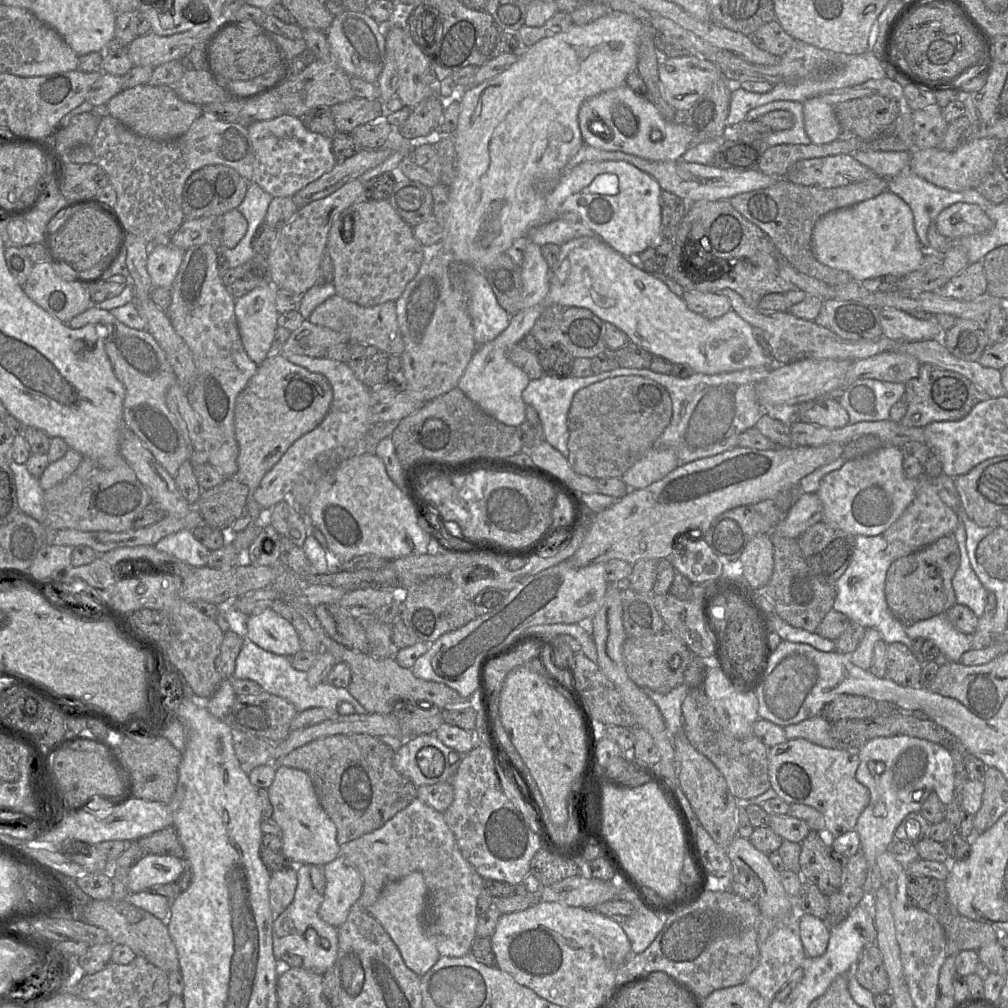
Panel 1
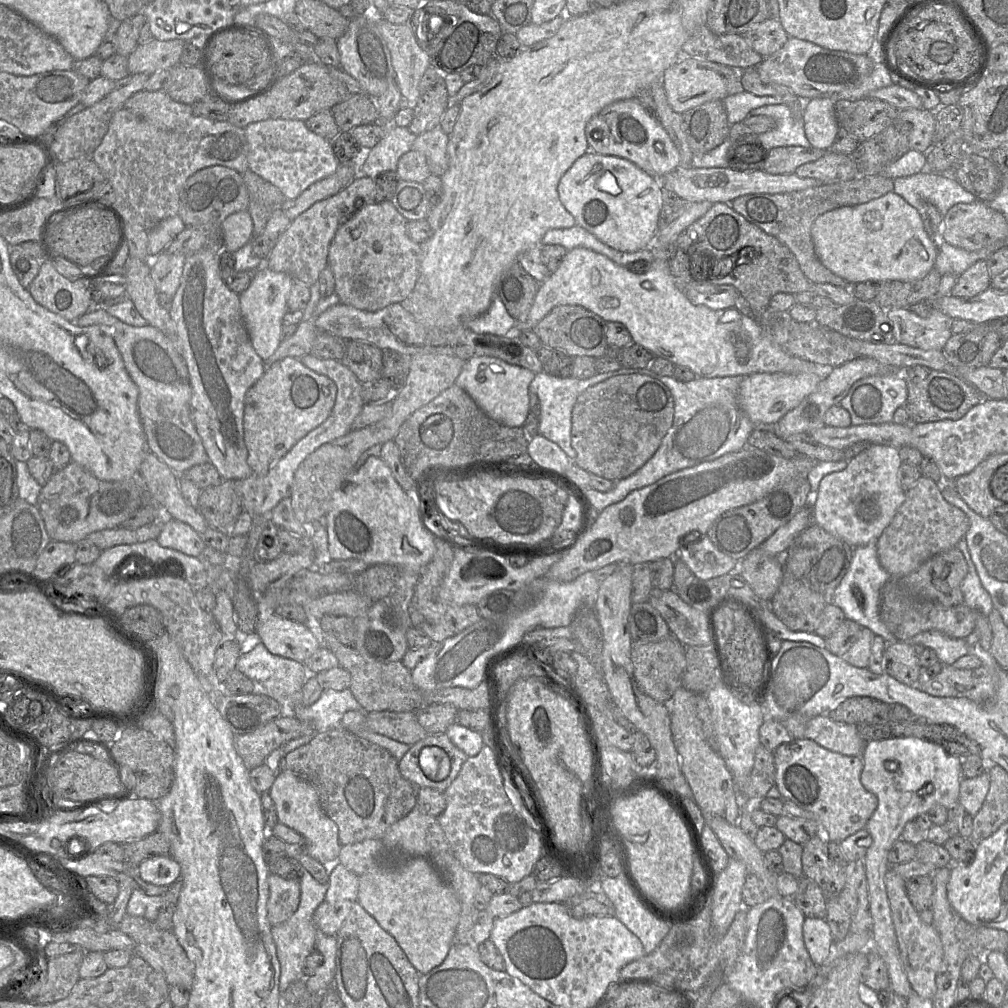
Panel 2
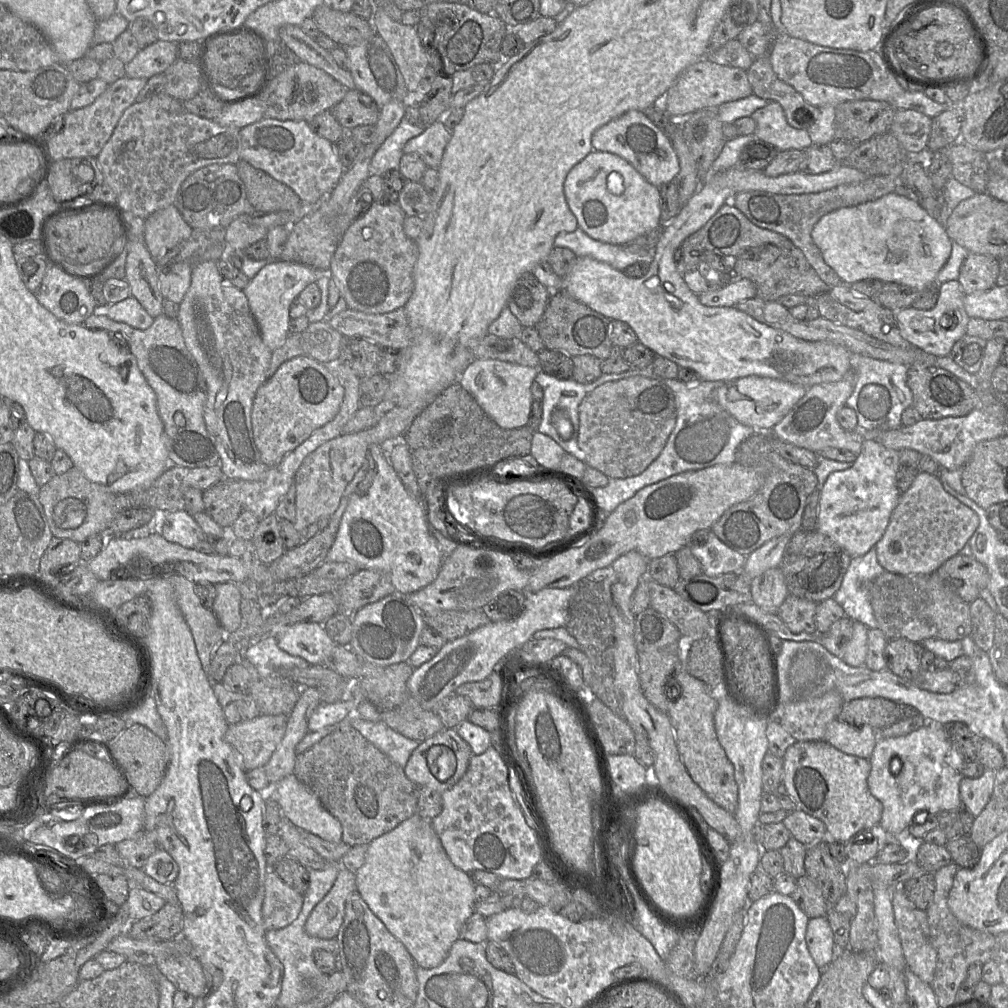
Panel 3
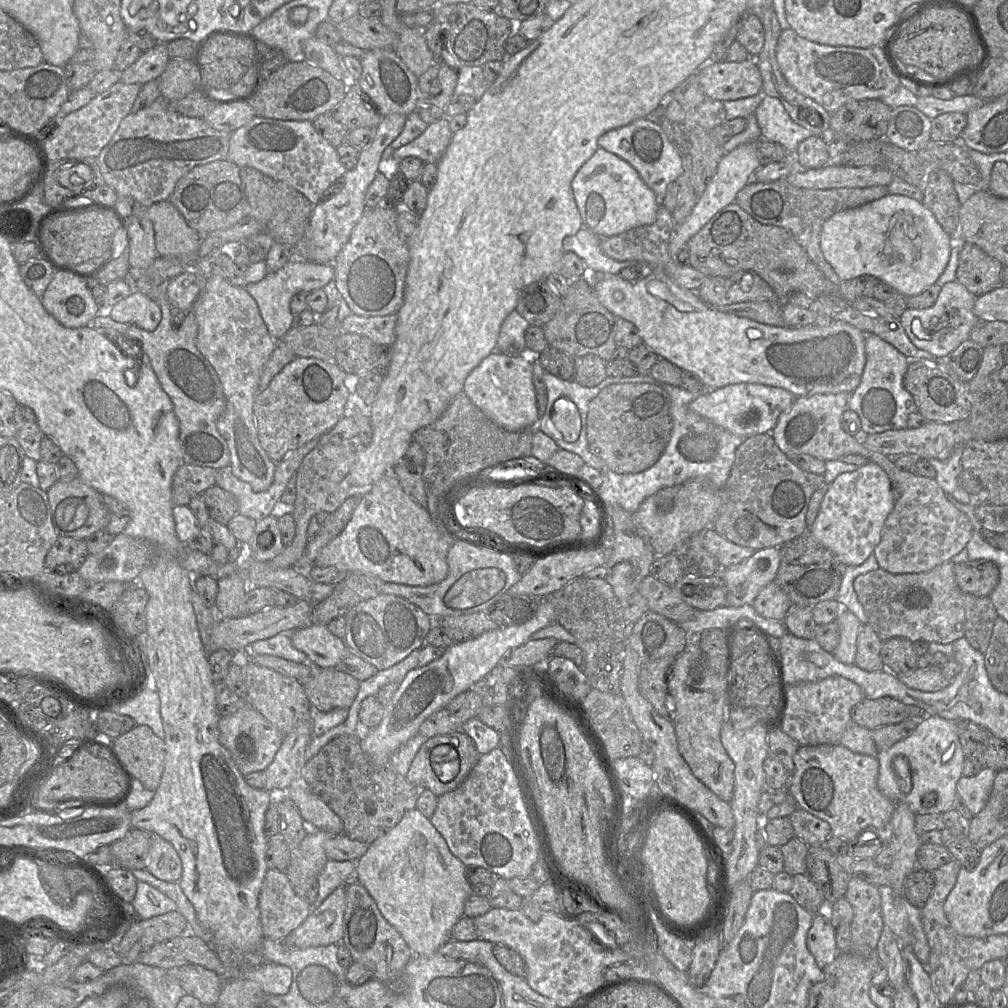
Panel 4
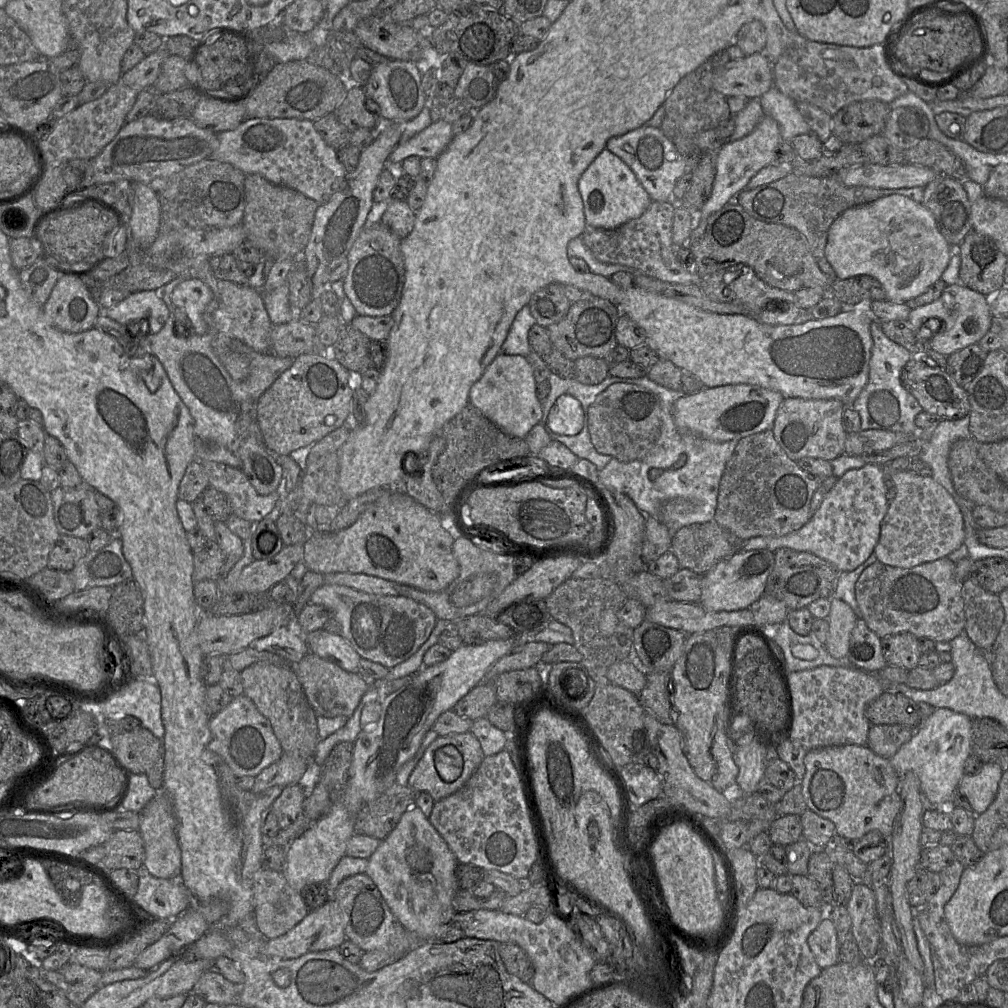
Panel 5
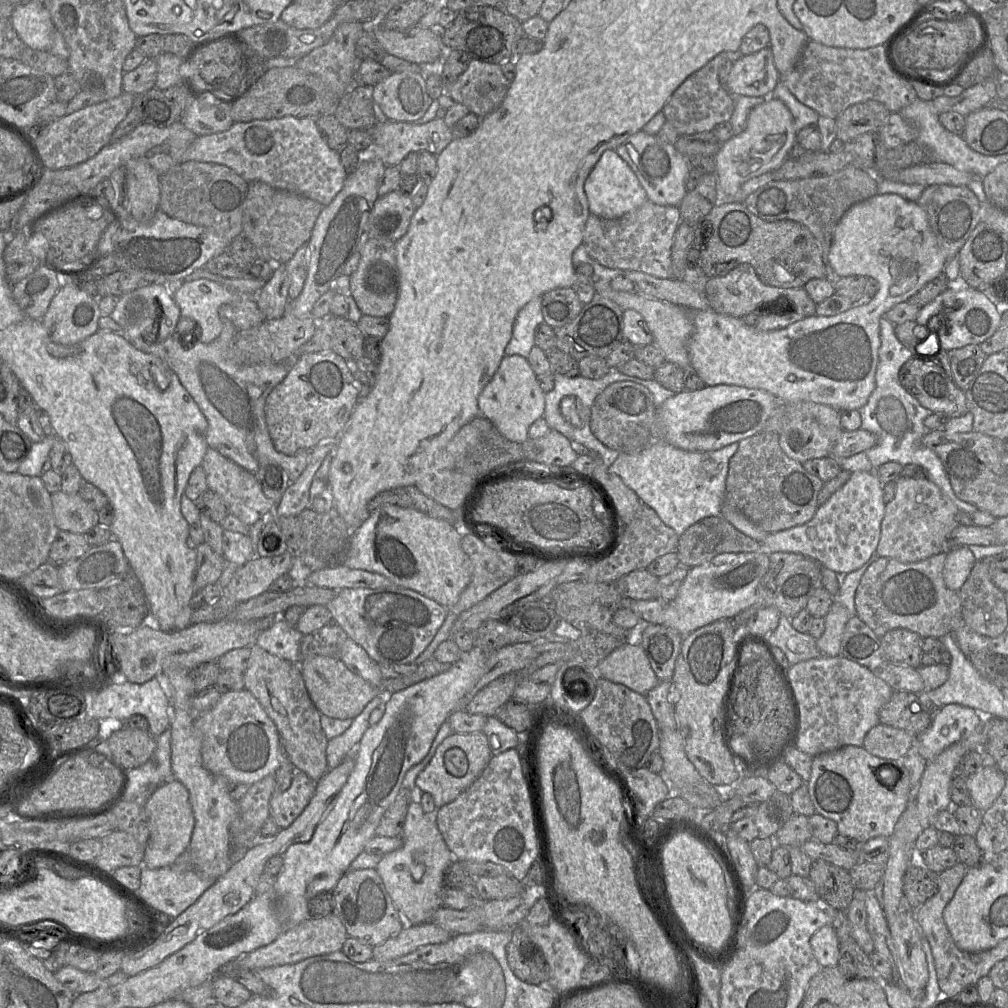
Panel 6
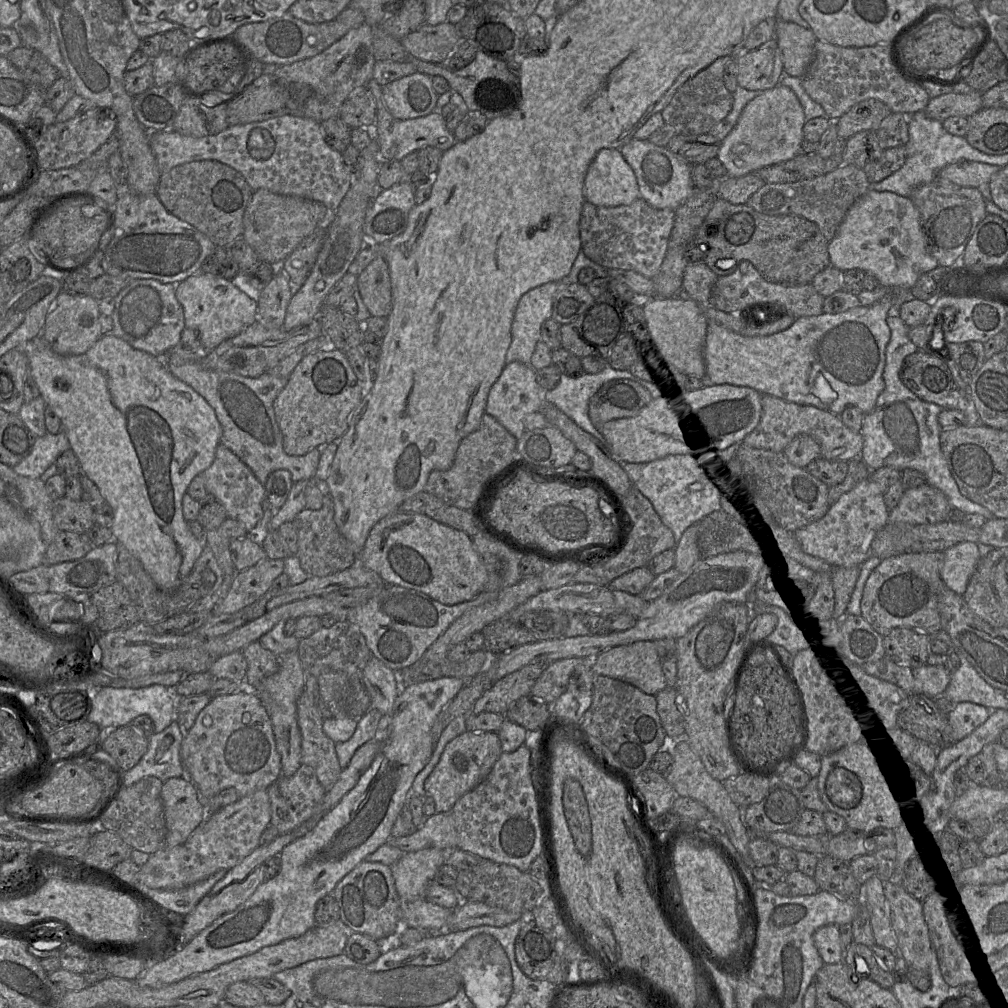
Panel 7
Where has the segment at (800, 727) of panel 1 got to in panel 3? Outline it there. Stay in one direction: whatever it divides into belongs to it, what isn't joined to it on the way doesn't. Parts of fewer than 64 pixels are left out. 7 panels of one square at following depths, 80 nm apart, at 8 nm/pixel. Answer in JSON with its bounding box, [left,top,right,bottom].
[823,719,878,759]

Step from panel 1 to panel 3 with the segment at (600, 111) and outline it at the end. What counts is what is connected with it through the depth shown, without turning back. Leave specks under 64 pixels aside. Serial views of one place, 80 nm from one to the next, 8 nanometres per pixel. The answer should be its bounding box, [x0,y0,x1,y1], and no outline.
[592,110,679,188]

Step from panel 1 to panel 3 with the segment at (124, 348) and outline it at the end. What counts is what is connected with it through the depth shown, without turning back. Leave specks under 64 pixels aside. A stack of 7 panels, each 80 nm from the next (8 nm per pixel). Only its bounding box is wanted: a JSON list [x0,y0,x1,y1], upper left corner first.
[84,313,220,468]

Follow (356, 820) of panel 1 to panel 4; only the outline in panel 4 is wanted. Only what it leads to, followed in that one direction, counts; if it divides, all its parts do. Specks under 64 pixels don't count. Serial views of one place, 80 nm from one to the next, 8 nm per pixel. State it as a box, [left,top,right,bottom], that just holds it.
[302,734,420,844]

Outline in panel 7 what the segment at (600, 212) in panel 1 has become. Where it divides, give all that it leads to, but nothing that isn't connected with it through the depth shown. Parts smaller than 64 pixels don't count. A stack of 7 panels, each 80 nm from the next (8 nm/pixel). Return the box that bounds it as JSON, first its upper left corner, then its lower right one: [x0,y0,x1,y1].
[584,148,641,206]

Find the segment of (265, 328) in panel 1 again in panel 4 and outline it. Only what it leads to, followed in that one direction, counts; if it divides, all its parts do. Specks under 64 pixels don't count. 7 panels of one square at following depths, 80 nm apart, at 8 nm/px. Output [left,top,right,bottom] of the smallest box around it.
[245,259,334,340]

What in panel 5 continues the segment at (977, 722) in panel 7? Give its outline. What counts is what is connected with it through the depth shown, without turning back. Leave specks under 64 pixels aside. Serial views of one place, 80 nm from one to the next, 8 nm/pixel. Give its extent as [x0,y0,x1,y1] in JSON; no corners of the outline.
[890,708,972,808]

